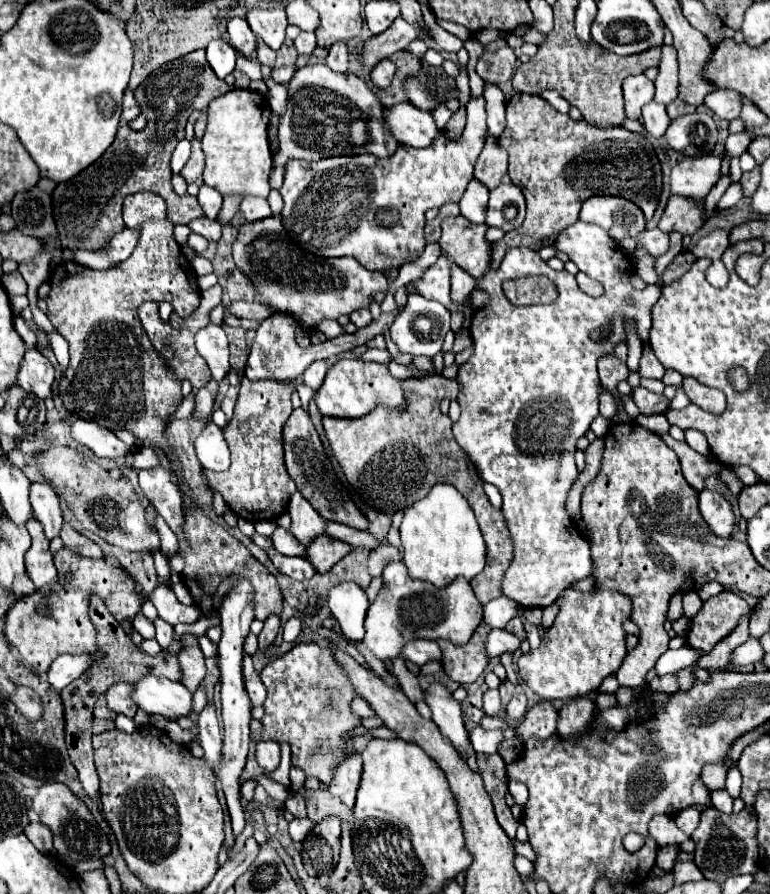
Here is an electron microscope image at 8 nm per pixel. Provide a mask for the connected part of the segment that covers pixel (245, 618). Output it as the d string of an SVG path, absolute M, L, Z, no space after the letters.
M239 583L235 585L227 597L223 599L223 605L219 607L219 615L221 615L221 641L219 641L219 651L217 651L217 661L219 661L219 671L221 671L221 717L223 717L223 729L225 729L225 737L223 737L223 769L219 773L221 777L221 785L227 797L227 807L231 813L231 821L233 821L233 833L235 837L243 831L245 827L245 811L239 803L239 787L241 787L241 771L245 765L245 757L247 757L247 745L249 745L249 721L251 717L251 699L245 691L245 679L243 679L243 641L249 635L249 625L255 619L253 617L253 589L249 583Z

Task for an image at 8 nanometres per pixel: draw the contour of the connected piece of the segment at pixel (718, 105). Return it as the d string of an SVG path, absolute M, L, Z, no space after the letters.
M713 91L705 97L705 105L725 121L737 119L739 109L741 109L741 97L735 91Z

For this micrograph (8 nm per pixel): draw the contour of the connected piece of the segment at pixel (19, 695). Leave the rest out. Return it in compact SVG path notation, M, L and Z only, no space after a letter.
M15 687L15 693L11 695L11 701L15 703L15 707L19 709L19 713L23 717L27 717L27 721L35 721L41 717L43 707L41 707L41 699L27 687Z

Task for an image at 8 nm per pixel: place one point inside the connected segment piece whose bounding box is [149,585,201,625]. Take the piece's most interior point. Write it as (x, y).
(169, 609)

